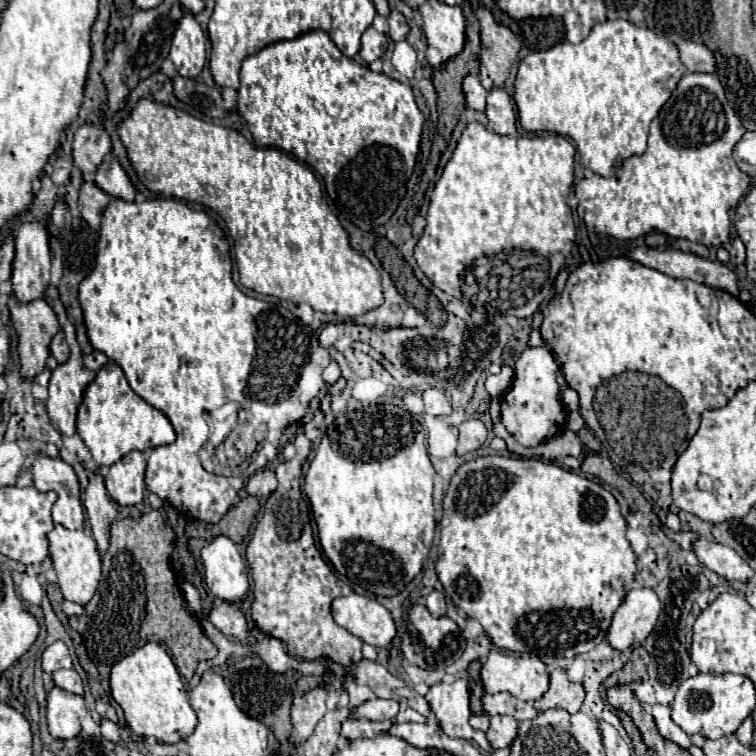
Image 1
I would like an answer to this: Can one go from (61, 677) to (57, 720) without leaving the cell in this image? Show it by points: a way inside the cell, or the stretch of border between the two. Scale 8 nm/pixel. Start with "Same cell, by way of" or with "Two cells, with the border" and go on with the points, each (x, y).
Two cells, with the border (55, 685), (59, 686), (60, 688), (63, 688), (64, 690), (67, 690), (68, 692), (72, 692), (72, 694), (83, 696)

